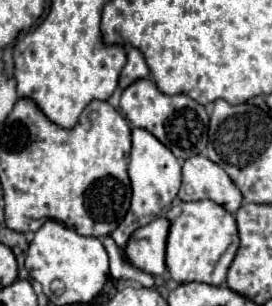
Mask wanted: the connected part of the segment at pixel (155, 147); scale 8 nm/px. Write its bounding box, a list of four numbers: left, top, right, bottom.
[112,127,180,253]

